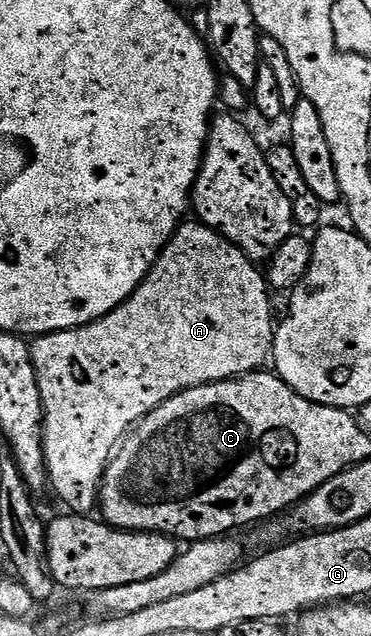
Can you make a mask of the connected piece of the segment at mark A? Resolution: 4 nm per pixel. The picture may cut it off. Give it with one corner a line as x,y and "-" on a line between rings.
184,222
173,234
173,238
163,247
159,261
151,267
151,273
141,282
138,290
129,297
117,310
113,310
107,316
94,320
73,330
54,332
48,336
34,337
31,344
31,357
33,366
37,370
37,382
41,386
41,398
43,399
43,445
47,458
47,477
49,488
56,492
70,511
75,514
91,514
96,511
99,502
99,491
103,489
103,473
107,471
107,465
111,463
120,444
136,426
142,424
144,418
157,406
161,406
169,398
181,394
190,388
216,384
222,380
234,380
237,376
247,376
251,372
258,372
268,363
275,346
275,330
277,320
271,317
272,293
265,279
264,273
257,269
256,261
246,256
231,240
226,240
220,232
215,232
208,224
198,222

